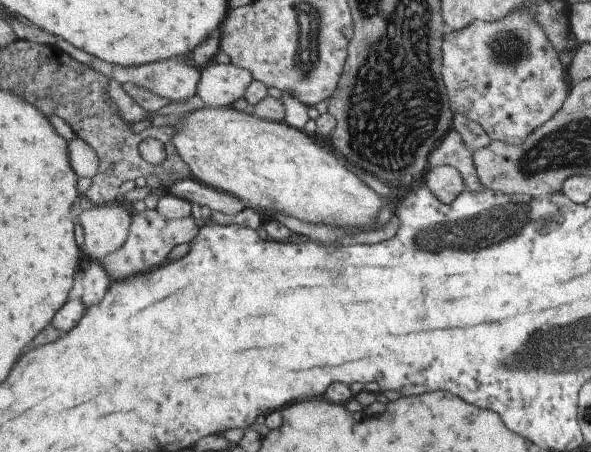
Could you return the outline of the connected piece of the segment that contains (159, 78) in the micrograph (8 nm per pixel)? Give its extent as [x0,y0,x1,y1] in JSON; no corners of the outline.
[56,37,202,102]

